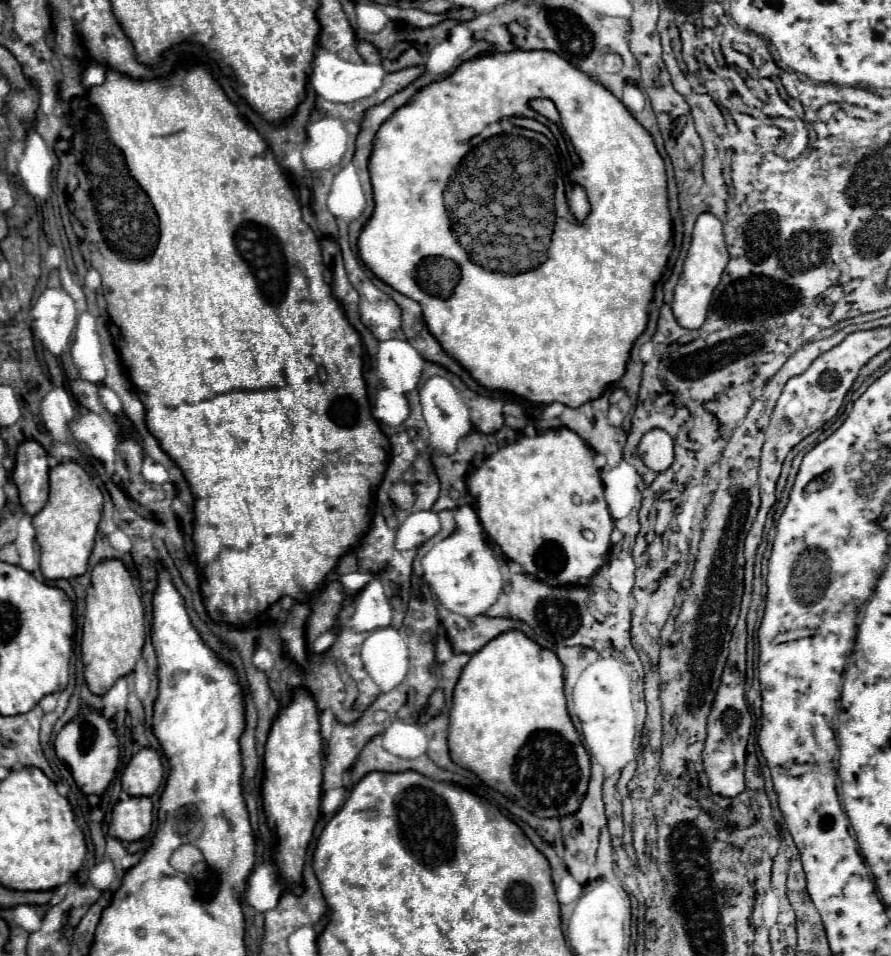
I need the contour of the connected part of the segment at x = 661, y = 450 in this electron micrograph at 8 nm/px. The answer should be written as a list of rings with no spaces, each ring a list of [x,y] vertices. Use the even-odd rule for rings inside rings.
[[[662,429],[648,431],[638,445],[638,453],[648,469],[662,473],[674,463],[674,439]]]

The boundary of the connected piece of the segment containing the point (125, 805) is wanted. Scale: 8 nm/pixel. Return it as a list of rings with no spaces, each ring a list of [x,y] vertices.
[[[124,797],[112,809],[108,833],[120,841],[136,841],[148,835],[152,827],[150,797]]]

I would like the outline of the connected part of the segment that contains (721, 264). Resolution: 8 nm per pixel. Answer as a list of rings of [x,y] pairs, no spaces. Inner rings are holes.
[[[702,213],[696,219],[694,225],[694,235],[692,235],[692,245],[688,249],[686,261],[684,261],[684,271],[680,275],[680,281],[674,289],[674,303],[672,311],[680,327],[684,329],[700,329],[708,317],[708,307],[714,295],[714,289],[720,283],[720,277],[728,265],[728,249],[724,243],[724,231],[722,231],[722,221],[716,219],[712,213]]]

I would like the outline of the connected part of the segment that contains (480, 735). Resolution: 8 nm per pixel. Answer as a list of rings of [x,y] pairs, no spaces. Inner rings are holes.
[[[506,631],[506,633],[498,635],[498,639],[492,639],[486,647],[482,647],[482,651],[474,653],[470,657],[470,661],[464,667],[464,671],[458,679],[458,685],[454,689],[454,705],[452,705],[452,711],[449,712],[448,747],[450,757],[454,759],[454,763],[464,767],[464,769],[470,769],[488,787],[492,787],[496,791],[502,791],[518,807],[522,807],[522,809],[526,809],[532,815],[542,817],[542,819],[550,819],[550,817],[562,819],[562,817],[574,815],[580,809],[580,803],[582,803],[582,799],[588,791],[588,781],[590,781],[590,757],[588,757],[588,753],[586,753],[586,749],[580,741],[580,735],[578,735],[578,731],[572,725],[572,719],[568,715],[566,697],[564,697],[564,675],[562,673],[564,673],[564,667],[552,651],[536,645],[532,639],[528,639],[520,631]]]

